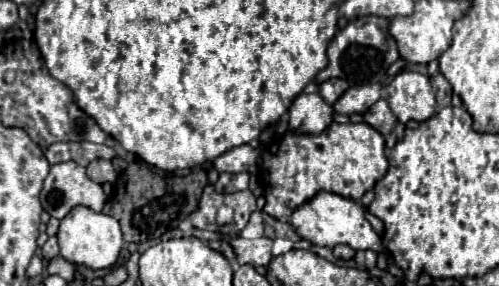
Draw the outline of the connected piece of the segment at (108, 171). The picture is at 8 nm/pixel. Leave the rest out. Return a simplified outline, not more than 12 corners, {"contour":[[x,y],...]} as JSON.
{"contour":[[92,160],[88,176],[98,182],[114,182],[110,160]]}

